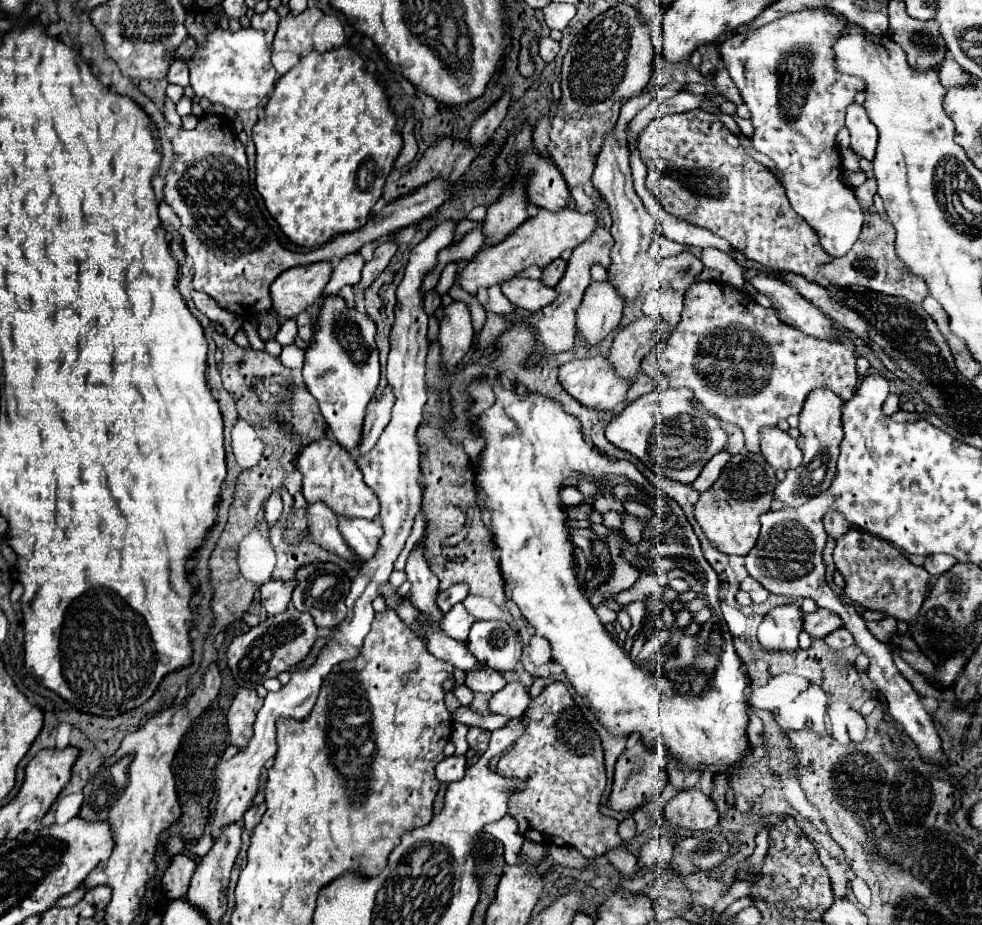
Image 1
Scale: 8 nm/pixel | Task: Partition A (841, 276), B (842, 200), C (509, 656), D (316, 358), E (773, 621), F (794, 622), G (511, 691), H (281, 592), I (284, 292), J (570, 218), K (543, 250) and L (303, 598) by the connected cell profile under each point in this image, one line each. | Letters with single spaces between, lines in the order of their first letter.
A
B
C
D
E F
G
H
I
J K
L

